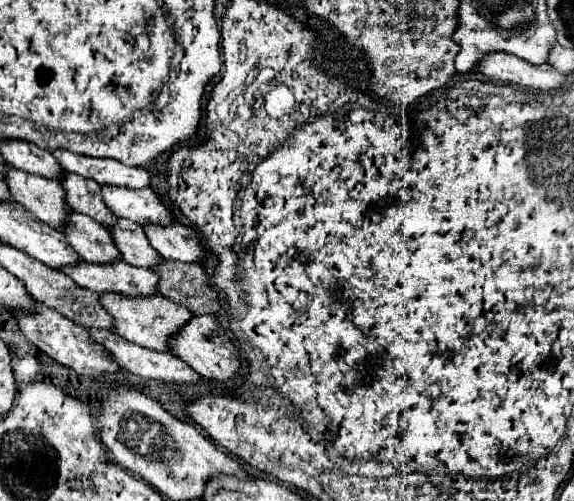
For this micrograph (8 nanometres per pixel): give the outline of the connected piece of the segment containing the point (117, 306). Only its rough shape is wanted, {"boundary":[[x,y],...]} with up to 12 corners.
{"boundary":[[100,294],[114,330],[148,350],[194,316],[164,296]]}

